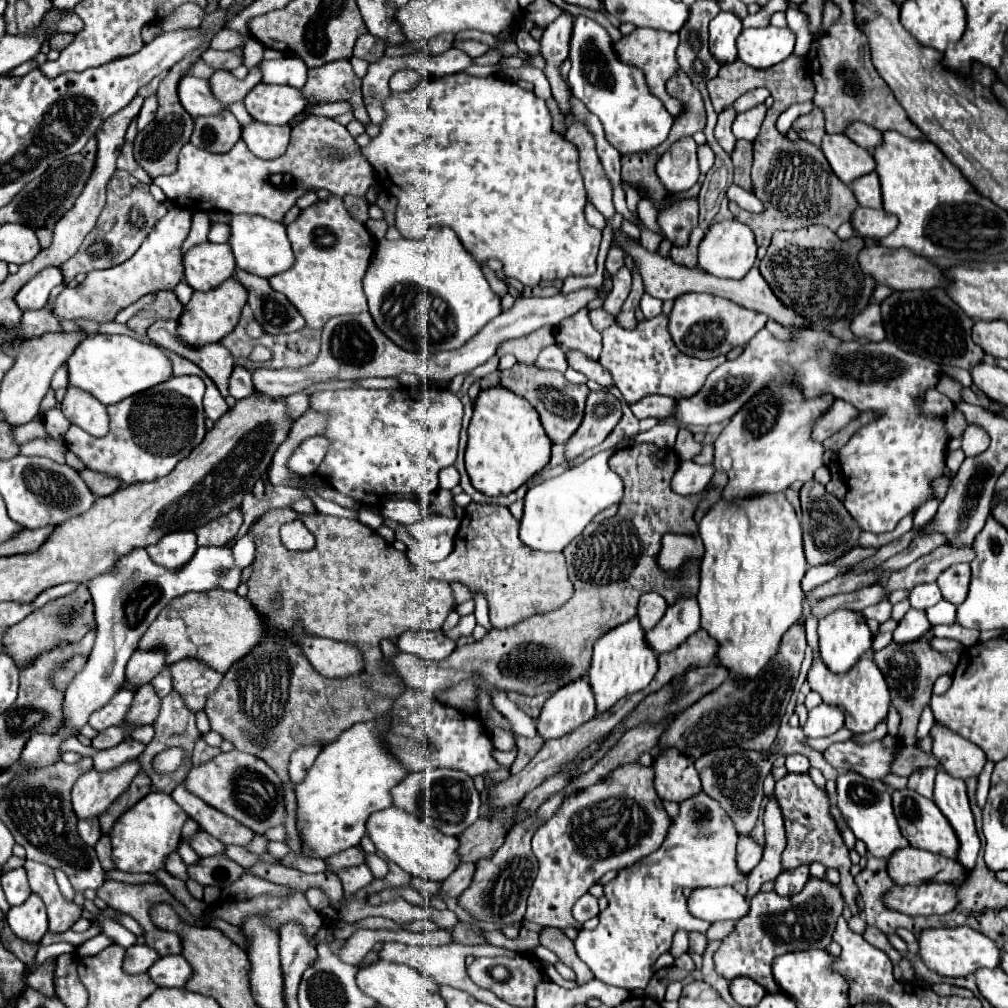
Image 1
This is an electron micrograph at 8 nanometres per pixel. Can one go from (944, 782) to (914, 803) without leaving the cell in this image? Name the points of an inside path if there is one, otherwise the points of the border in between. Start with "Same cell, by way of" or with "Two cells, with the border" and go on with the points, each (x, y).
Two cells, with the border (933, 800), (940, 809), (940, 812), (946, 816), (958, 837), (959, 848), (956, 859)

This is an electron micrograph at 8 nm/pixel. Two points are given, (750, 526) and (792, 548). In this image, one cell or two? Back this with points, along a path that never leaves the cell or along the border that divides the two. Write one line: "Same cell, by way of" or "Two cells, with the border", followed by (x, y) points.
Same cell, by way of (771, 543)

